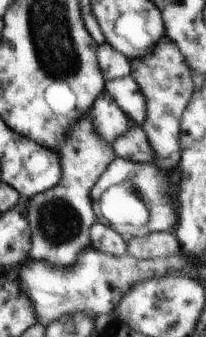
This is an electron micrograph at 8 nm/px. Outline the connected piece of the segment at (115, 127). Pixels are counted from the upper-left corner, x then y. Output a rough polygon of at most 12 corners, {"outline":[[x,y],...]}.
{"outline":[[101,92],[89,115],[111,145],[129,129],[129,117],[109,92]]}

